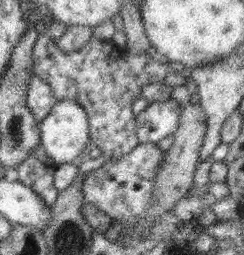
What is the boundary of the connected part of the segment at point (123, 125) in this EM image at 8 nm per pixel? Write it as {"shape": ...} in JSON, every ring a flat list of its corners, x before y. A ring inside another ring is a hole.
{"shape":[[44,28,41,36,35,41,32,48,33,76,44,80,58,99,74,100,86,112,89,123,90,142,96,144,103,154,111,161,117,162,122,156,129,154,138,145,138,136,135,130,136,114,131,110,133,98,141,94,145,85,159,82,171,68,147,54,131,54,124,48,119,48,111,40,92,38,79,50,66,53,57,45,48,31]]}

